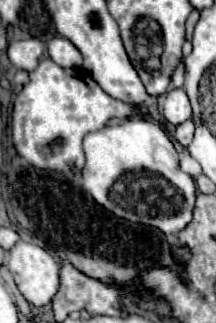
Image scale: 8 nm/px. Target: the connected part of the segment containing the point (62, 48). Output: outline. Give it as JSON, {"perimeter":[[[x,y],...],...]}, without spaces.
{"perimeter":[[[56,36],[48,42],[48,56],[62,68],[80,68],[82,66],[82,54],[70,44],[70,40]]]}

